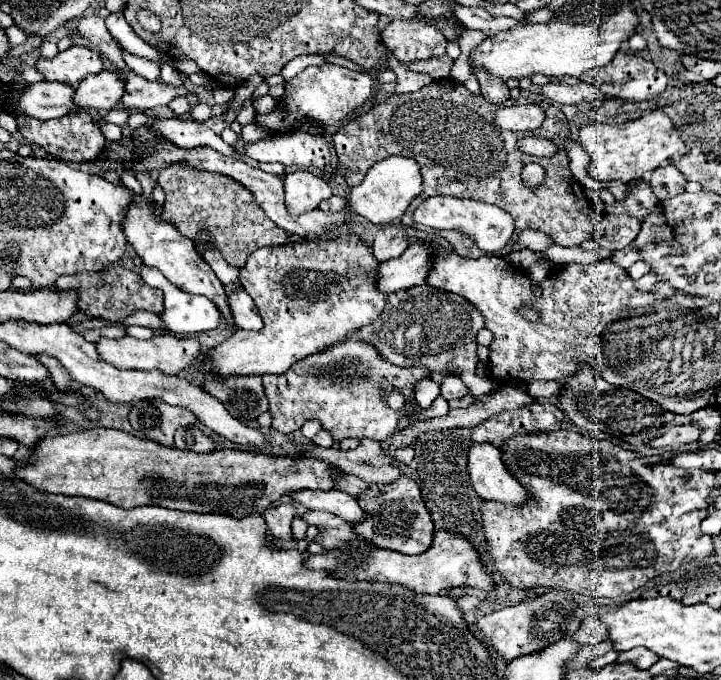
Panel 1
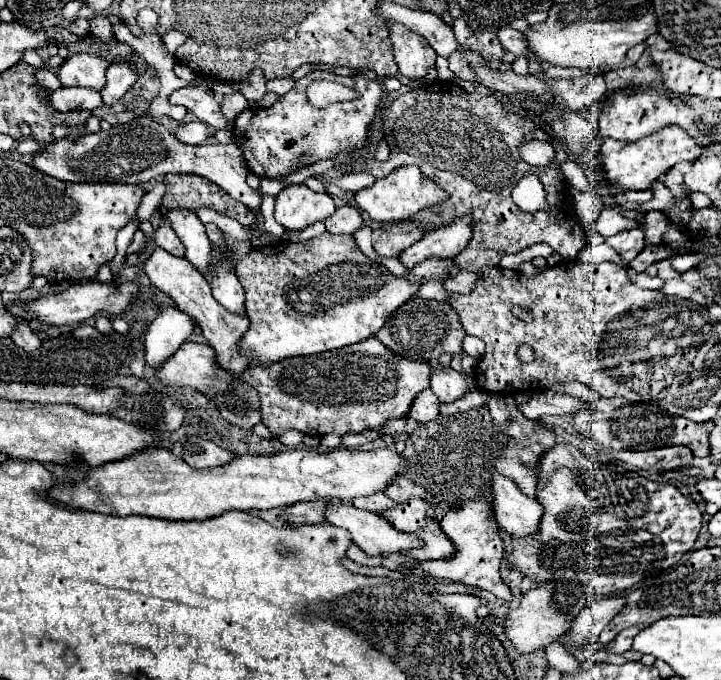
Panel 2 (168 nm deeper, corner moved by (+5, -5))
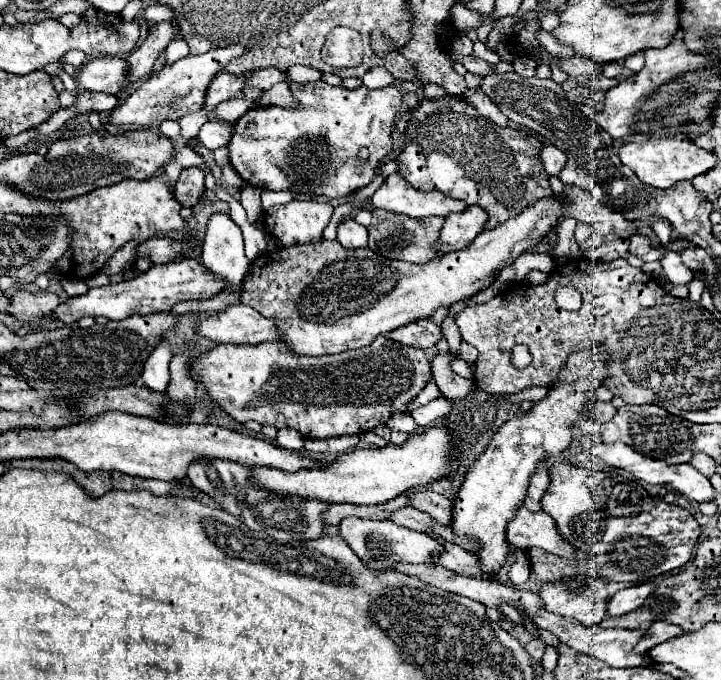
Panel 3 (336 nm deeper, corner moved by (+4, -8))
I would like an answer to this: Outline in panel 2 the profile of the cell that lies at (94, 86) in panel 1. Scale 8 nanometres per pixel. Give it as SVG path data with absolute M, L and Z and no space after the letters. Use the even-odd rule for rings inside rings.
M119 62L111 64L107 70L107 86L101 90L105 104L115 104L123 98L127 90L137 82L137 70L133 62Z

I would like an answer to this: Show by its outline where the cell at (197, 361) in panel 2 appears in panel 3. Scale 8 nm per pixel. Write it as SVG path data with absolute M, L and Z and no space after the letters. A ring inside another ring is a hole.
M380 335L368 347L324 357L288 353L286 345L280 341L262 345L216 345L214 349L192 359L190 373L194 381L204 385L208 397L238 423L254 419L260 425L274 425L276 429L290 427L296 429L304 439L326 439L372 431L380 423L384 425L390 415L400 411L404 413L432 375L422 349L404 347L388 341L384 335Z

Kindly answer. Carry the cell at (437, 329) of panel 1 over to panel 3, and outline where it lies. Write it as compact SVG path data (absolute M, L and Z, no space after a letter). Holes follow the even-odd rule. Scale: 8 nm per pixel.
M426 317L426 319L418 319L390 331L388 337L400 345L428 349L428 347L434 347L442 339L442 329L430 317Z

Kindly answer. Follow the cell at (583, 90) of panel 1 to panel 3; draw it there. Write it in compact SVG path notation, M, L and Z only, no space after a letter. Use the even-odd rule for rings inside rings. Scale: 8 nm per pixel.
M466 55L464 59L462 59L462 65L468 69L468 73L472 73L472 75L476 75L476 77L488 77L488 75L496 75L496 69L494 69L494 65L490 65L488 61L484 61L484 59L476 59L474 55Z

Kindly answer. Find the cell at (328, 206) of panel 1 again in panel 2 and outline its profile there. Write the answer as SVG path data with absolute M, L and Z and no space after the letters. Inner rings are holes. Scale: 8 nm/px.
M341 206L335 210L335 214L331 218L327 218L325 228L331 234L353 234L361 228L361 224L363 224L363 218L357 208Z

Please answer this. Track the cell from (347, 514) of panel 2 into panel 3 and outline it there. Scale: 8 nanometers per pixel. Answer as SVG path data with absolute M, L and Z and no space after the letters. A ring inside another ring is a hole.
M346 517L344 521L340 521L340 535L350 545L350 549L362 559L364 565L368 565L370 569L378 569L378 571L392 569L392 565L398 561L430 565L432 553L442 549L442 545L436 539L428 537L426 533L416 533L412 529L398 527L392 521L366 521L358 517Z

